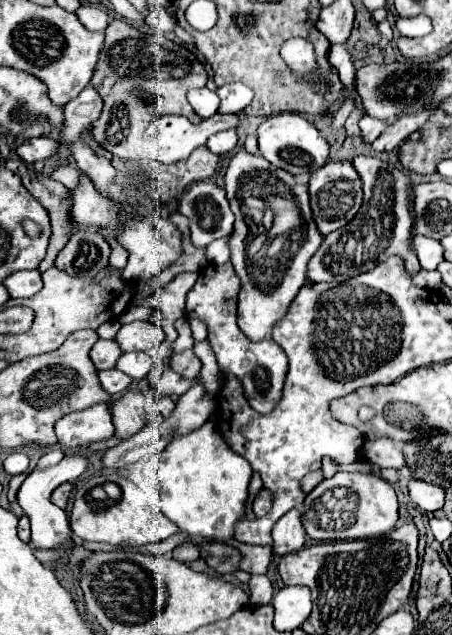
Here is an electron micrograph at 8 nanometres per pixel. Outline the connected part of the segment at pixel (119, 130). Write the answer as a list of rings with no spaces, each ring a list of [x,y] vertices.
[[[113,19],[105,29],[105,43],[99,53],[91,85],[103,99],[103,111],[91,129],[93,139],[121,159],[133,159],[135,145],[145,127],[161,115],[183,115],[193,123],[201,117],[191,109],[185,93],[191,87],[205,87],[207,73],[195,55],[165,35],[139,33],[129,23]]]

